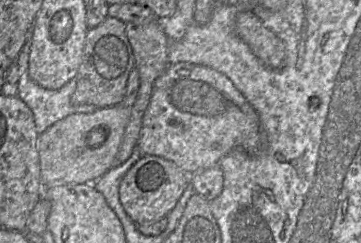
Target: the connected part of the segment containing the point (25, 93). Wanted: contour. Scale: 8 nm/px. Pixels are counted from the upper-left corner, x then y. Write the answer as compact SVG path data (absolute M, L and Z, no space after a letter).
M32 39L26 40L16 60L21 73L17 83L17 96L31 109L39 134L73 113L92 113L99 109L94 105L73 105L71 103L71 96L76 89L75 78L56 90L36 84L29 74L31 45Z

